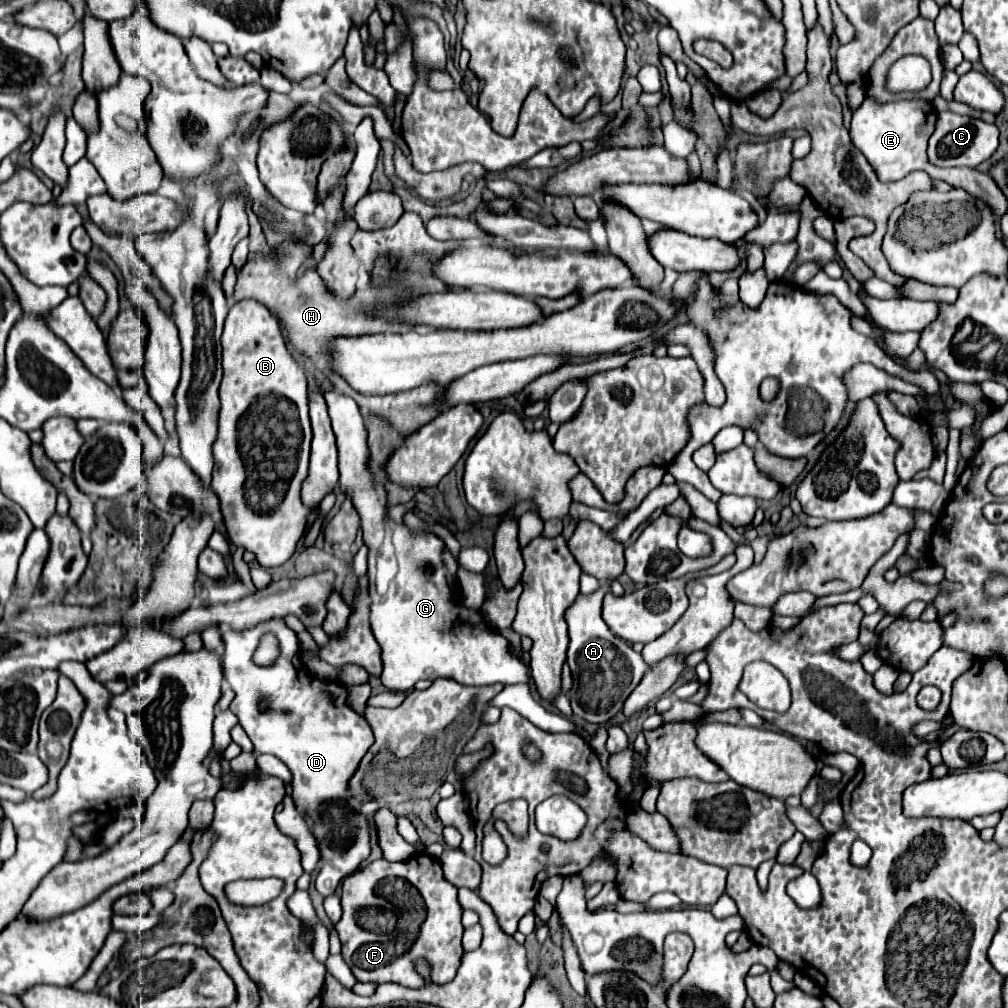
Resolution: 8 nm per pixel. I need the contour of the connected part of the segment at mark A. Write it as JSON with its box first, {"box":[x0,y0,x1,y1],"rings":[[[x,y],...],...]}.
{"box":[566,582,648,724],"rings":[[[608,582],[604,588],[590,596],[578,596],[576,602],[568,608],[566,622],[568,622],[568,634],[570,634],[570,646],[568,646],[568,664],[572,670],[572,690],[568,692],[570,706],[574,710],[574,716],[580,720],[586,720],[590,724],[606,724],[612,720],[624,704],[624,698],[634,690],[634,686],[640,682],[640,678],[648,672],[648,664],[644,658],[618,658],[620,648],[614,644],[616,636],[608,630],[606,622],[602,620],[602,598],[608,590]]]}

